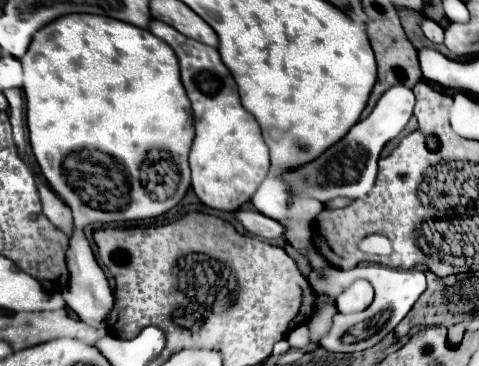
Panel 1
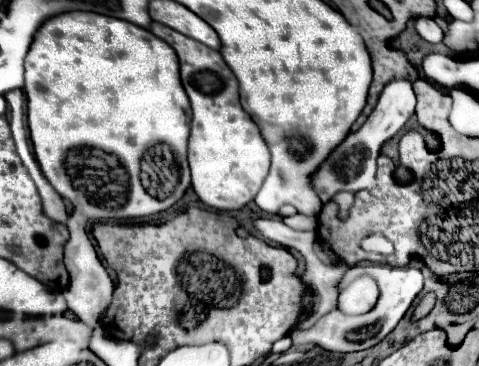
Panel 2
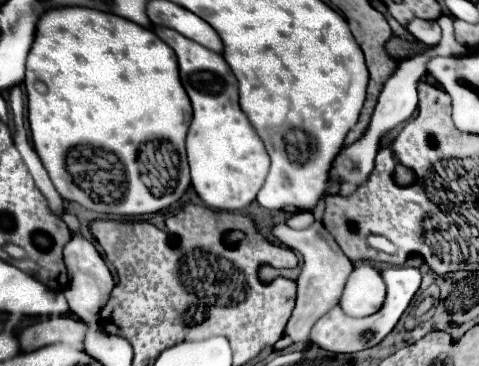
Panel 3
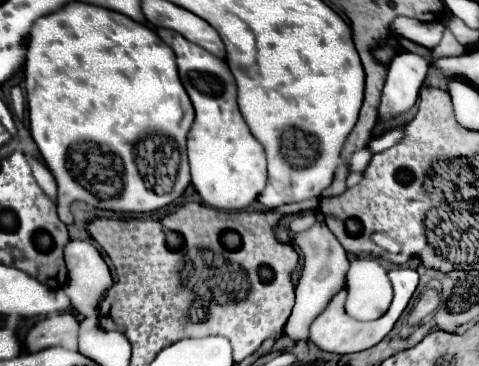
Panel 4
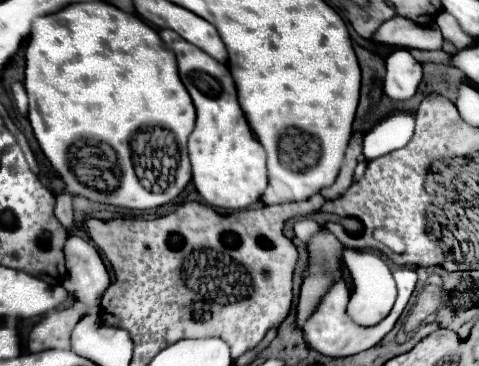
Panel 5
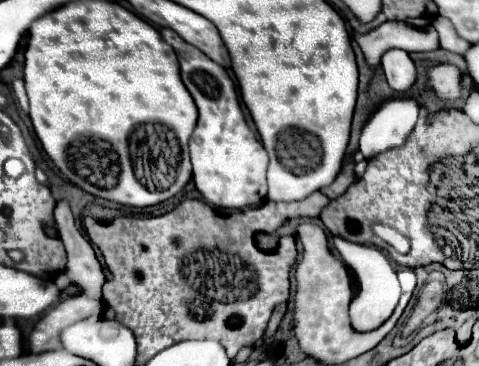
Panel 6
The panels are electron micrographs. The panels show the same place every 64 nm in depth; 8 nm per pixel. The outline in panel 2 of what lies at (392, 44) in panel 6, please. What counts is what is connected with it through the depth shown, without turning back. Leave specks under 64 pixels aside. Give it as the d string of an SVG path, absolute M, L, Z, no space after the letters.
M418 18L418 20L416 20L416 32L418 32L426 42L432 42L432 44L442 42L442 38L444 38L444 32L442 32L442 28L434 22L434 18Z

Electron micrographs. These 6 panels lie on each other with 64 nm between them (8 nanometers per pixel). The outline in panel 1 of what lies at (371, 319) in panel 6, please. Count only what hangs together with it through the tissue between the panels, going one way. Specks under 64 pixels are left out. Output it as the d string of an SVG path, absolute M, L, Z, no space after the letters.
M356 280L354 284L350 284L350 286L336 298L338 312L342 312L342 314L360 312L360 310L368 308L368 304L372 302L372 296L374 296L372 284L370 284L368 280Z

